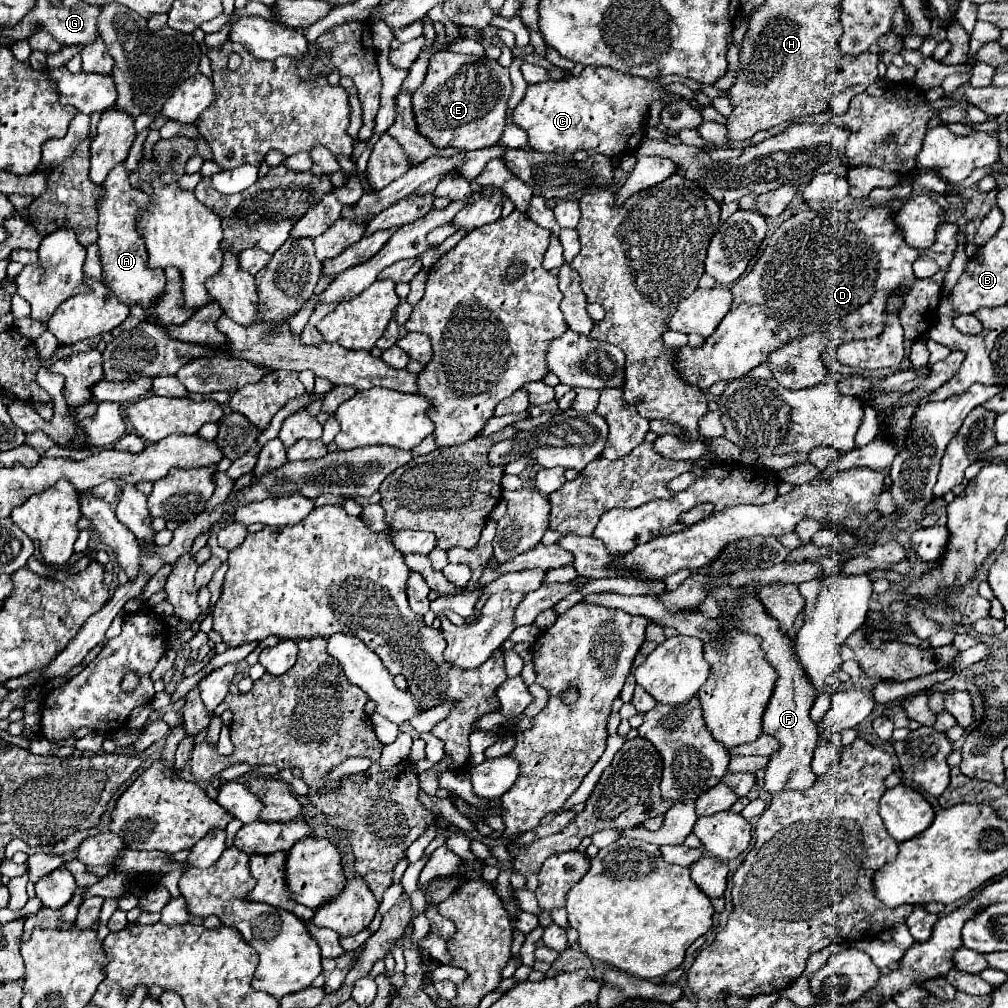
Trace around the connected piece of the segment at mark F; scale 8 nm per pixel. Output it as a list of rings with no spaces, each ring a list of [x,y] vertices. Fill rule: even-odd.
[[[751,594],[743,596],[743,606],[735,608],[737,618],[739,618],[739,628],[743,628],[743,632],[749,634],[757,634],[763,638],[761,642],[761,650],[765,652],[765,660],[777,670],[779,678],[775,682],[775,690],[773,696],[767,704],[767,710],[763,714],[763,732],[777,738],[777,742],[781,744],[781,748],[769,758],[769,764],[765,768],[765,784],[763,788],[769,794],[777,794],[783,790],[807,790],[817,782],[817,776],[811,770],[811,760],[813,760],[813,750],[817,748],[817,726],[815,722],[809,718],[809,710],[811,704],[815,700],[815,688],[809,684],[805,672],[801,670],[799,662],[793,656],[793,640],[787,638],[787,634],[783,634],[777,626],[777,620],[773,620],[763,604],[753,598]]]

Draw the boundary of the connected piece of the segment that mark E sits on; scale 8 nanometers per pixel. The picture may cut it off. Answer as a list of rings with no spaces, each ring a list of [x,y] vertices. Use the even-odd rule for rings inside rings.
[[[437,52],[431,60],[429,60],[429,72],[423,80],[423,84],[413,92],[413,116],[415,116],[415,124],[417,124],[417,132],[427,138],[435,148],[459,148],[459,150],[477,150],[477,148],[485,148],[485,146],[493,146],[499,142],[503,128],[507,124],[507,102],[511,98],[511,78],[509,78],[509,70],[503,68],[497,60],[489,60],[487,56],[463,56],[463,54],[453,54],[453,52]]]

